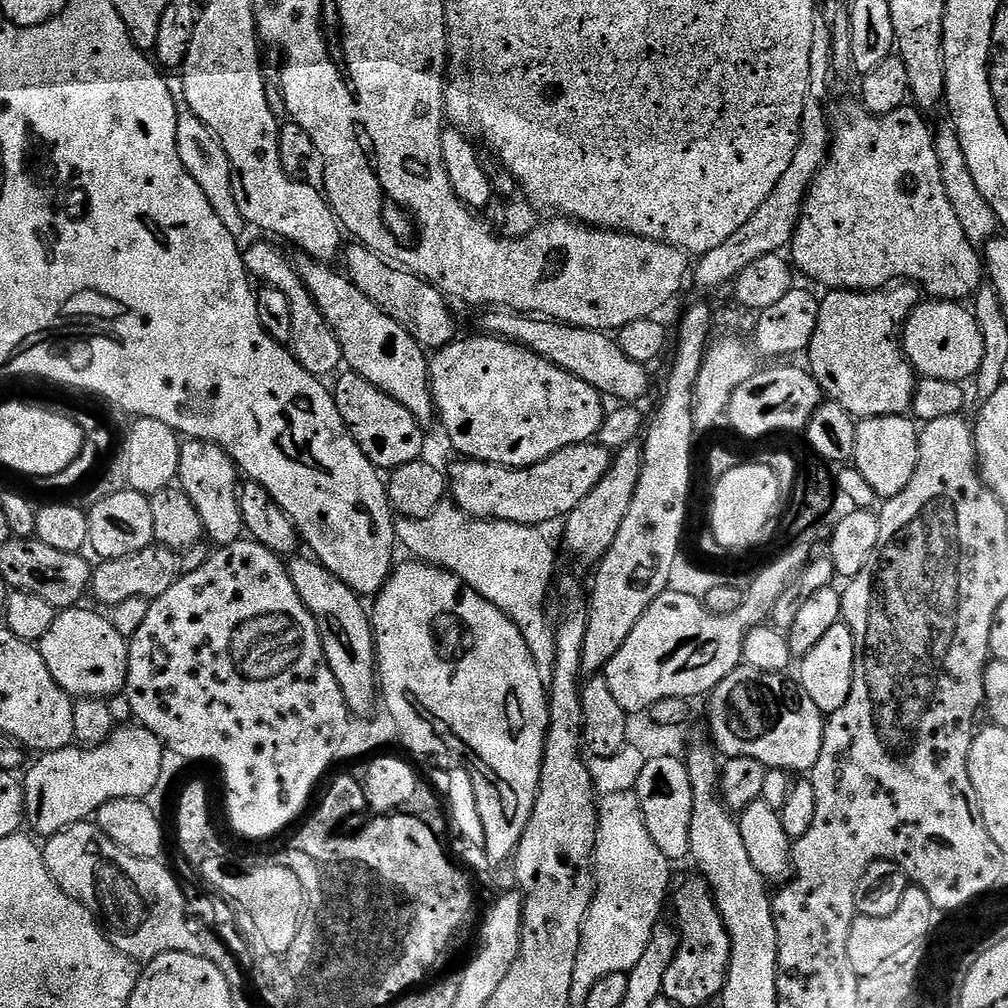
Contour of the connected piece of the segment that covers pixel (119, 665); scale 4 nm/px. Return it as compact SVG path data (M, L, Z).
M77 606L74 608L65 608L57 611L54 618L54 626L50 626L50 630L46 630L46 634L38 642L38 647L42 658L46 662L46 666L50 670L50 674L54 678L54 682L58 682L58 686L62 686L62 690L67 692L73 698L112 698L117 694L124 692L124 684L128 681L128 646L129 641L122 634L118 634L118 630L112 625L111 619L107 615L104 616L100 612L91 612L85 606Z

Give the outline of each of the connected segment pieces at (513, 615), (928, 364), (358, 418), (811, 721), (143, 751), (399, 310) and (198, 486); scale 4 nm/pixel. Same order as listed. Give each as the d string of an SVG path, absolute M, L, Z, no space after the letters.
M451 502L440 504L438 510L430 514L430 518L396 520L396 538L399 547L403 551L405 548L409 552L407 554L409 557L460 576L462 582L466 582L478 594L482 594L482 598L494 602L498 610L505 612L514 621L518 630L522 630L522 638L526 638L526 646L530 646L530 654L538 666L538 674L548 682L552 678L552 667L556 657L556 630L551 623L548 625L548 612L544 607L548 604L548 596L550 600L554 577L557 575L556 552L552 549L551 542L540 532L543 531L539 527L515 524L509 520L473 520Z
M925 299L912 309L902 333L904 355L923 379L942 378L946 382L968 382L982 366L984 343L971 307L950 300Z
M351 370L341 371L335 380L334 395L338 410L354 442L358 442L362 454L366 454L372 465L378 470L391 470L398 466L406 466L406 462L414 462L425 455L425 429L414 418L414 414L410 414L410 410L402 406L402 402L390 398L390 394L366 382L366 378Z
M741 663L718 686L712 689L708 700L708 728L716 739L715 747L725 757L741 756L742 758L754 758L762 762L769 770L787 770L789 773L808 774L818 762L818 754L822 754L822 738L826 723L825 713L814 706L810 694L806 694L799 683L792 684L779 672L767 672L758 670L754 666Z
M139 726L117 727L101 744L69 746L62 750L37 755L32 769L28 772L28 777L25 775L22 780L27 827L29 829L32 827L31 831L37 837L47 838L95 817L96 811L106 806L106 802L114 802L118 798L139 800L147 797L149 795L147 792L154 791L156 783L160 780L160 771L164 768L164 756L166 757L164 743L150 730Z
M352 242L349 248L347 245L343 249L343 260L343 271L352 284L358 286L358 290L362 290L362 294L366 294L370 302L383 308L386 314L390 314L390 318L398 321L425 349L439 350L457 339L456 320L448 309L449 301L433 284L413 272L393 266L373 248L367 248L359 242Z
M191 438L185 439L180 445L180 461L178 462L178 484L184 489L185 494L190 498L190 502L194 502L194 506L198 506L198 514L202 514L202 526L204 527L205 537L210 541L213 540L213 545L223 546L232 544L235 540L241 539L245 535L244 523L242 522L242 510L240 509L240 490L238 487L238 469L234 461L226 455L224 451L217 445L206 442L205 440L194 440Z

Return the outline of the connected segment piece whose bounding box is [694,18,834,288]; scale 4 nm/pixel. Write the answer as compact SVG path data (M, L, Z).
M817 18L814 22L814 42L810 42L810 82L808 83L808 97L802 110L802 126L800 127L800 137L798 138L798 150L794 150L794 158L790 161L790 167L782 174L782 178L778 178L778 182L774 182L774 190L770 190L770 198L766 198L766 202L762 202L762 206L754 214L754 218L750 218L750 222L746 222L746 226L742 226L742 230L738 230L738 234L730 234L730 238L726 238L726 242L722 242L722 246L714 246L714 250L703 253L697 259L700 260L697 264L695 261L694 276L696 272L696 284L698 287L720 288L727 280L728 283L735 281L738 273L746 270L746 266L750 266L750 262L754 262L756 259L762 258L771 252L783 253L791 245L792 236L796 232L796 227L800 221L800 215L804 209L804 200L808 197L810 186L814 182L816 173L820 171L820 167L828 160L833 125L830 123L830 116L828 120L827 104L828 91L832 88L832 76L834 77L834 69L832 66L830 30L825 20Z

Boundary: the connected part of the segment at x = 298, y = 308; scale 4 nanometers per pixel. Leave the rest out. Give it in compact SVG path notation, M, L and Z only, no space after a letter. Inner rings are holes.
M264 240L250 245L249 248L245 247L243 254L249 277L256 282L261 280L259 282L261 285L282 290L282 294L286 294L286 299L290 301L294 329L290 345L292 355L311 376L328 378L330 375L331 377L341 367L344 355L338 346L338 338L334 330L326 322L322 310L316 305L316 299L310 294L310 290L306 290L302 278L296 272L295 263L291 259L287 260L274 245L267 244Z

